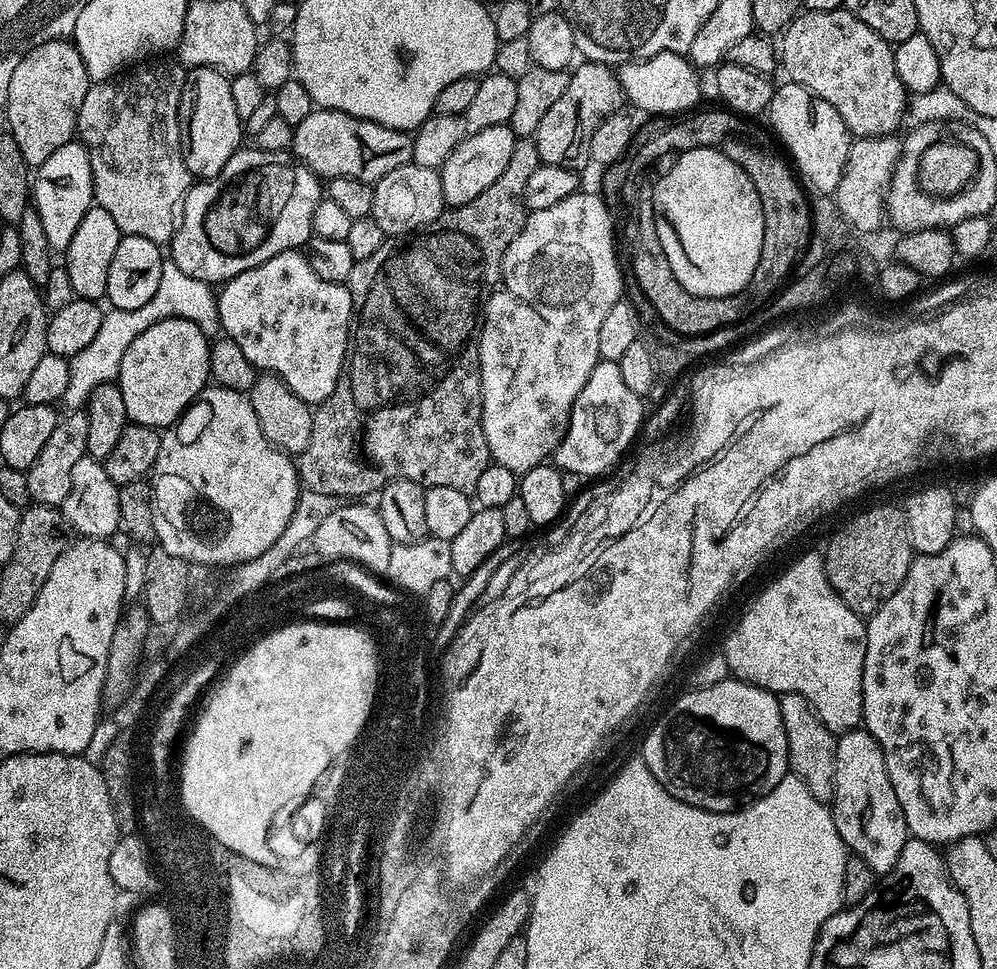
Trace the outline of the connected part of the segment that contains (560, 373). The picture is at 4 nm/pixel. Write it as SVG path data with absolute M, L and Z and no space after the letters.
M578 190L574 194L570 194L568 198L562 198L562 202L555 203L547 210L527 213L524 225L520 227L520 233L506 246L504 257L500 263L500 276L502 277L502 284L504 280L504 288L497 287L487 297L482 308L482 323L478 328L482 434L486 436L489 457L495 463L506 466L506 470L517 474L534 470L534 466L545 463L555 453L556 445L564 436L564 430L568 418L572 414L574 402L578 398L578 394L582 394L582 386L586 386L594 366L601 361L598 354L598 334L602 330L602 321L605 320L606 313L610 311L610 306L617 304L625 291L624 276L616 262L616 244L612 241L612 216L608 213L607 206L604 205L606 203L605 197L600 194L595 196L592 192L584 191Z

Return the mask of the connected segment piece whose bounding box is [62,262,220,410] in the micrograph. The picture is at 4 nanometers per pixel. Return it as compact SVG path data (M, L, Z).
M166 262L162 266L162 282L158 294L154 294L154 298L150 298L150 302L146 302L146 306L138 306L138 310L112 308L105 311L102 326L98 326L98 334L94 334L94 338L90 338L88 345L82 350L78 350L78 354L70 357L68 360L69 382L62 399L62 404L66 406L65 409L83 409L90 394L97 386L105 381L115 381L120 375L122 354L126 352L126 346L130 346L130 342L138 334L142 334L142 330L154 326L154 322L162 322L171 316L186 318L197 324L205 336L215 337L220 322L216 309L216 298L217 293L214 291L213 285L202 282L198 278L190 278L186 274L182 274L182 270L178 270L178 266Z

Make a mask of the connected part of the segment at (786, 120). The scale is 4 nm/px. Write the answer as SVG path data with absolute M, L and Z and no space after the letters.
M784 82L781 88L779 85L773 91L766 113L767 120L769 126L776 131L777 138L784 143L785 150L789 152L787 155L799 179L813 193L835 193L853 142L846 122L842 122L842 114L838 114L838 110L834 110L830 102L818 98L802 85Z

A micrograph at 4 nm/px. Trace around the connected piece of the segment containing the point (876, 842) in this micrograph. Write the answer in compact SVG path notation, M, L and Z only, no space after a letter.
M863 727L836 736L836 789L830 807L838 834L849 853L866 862L874 873L890 871L910 833L886 770L884 752Z

